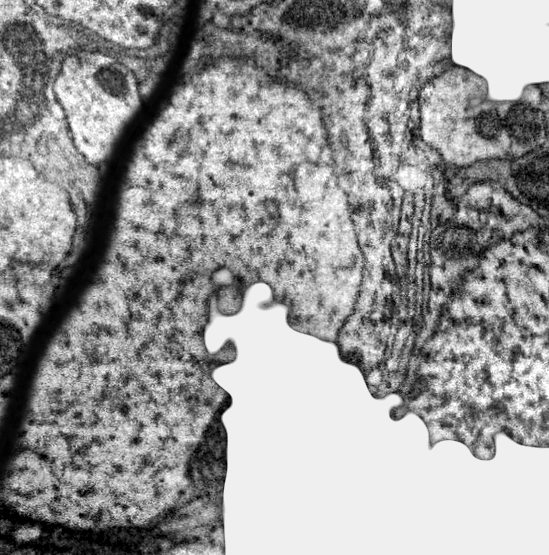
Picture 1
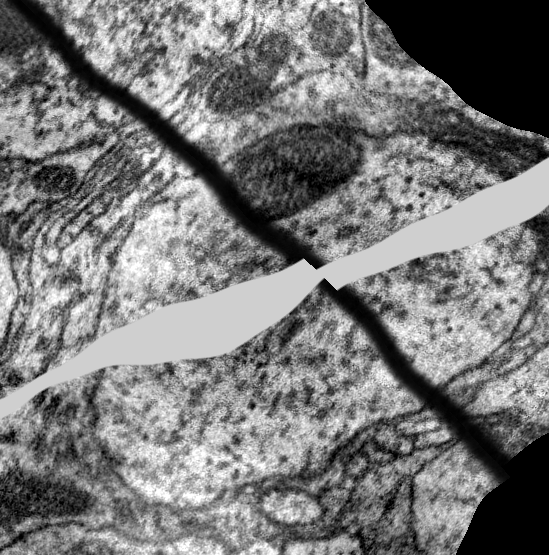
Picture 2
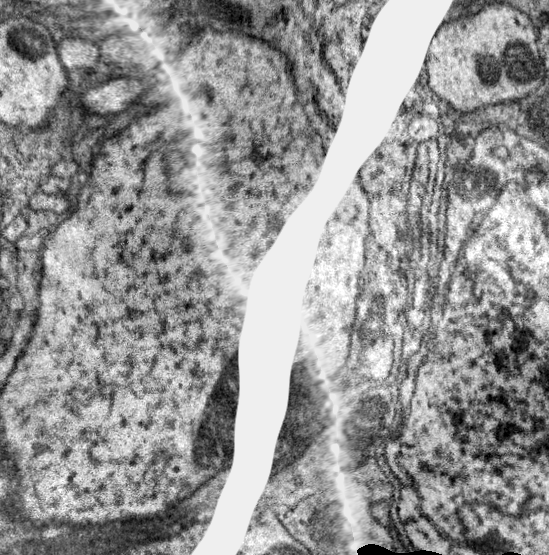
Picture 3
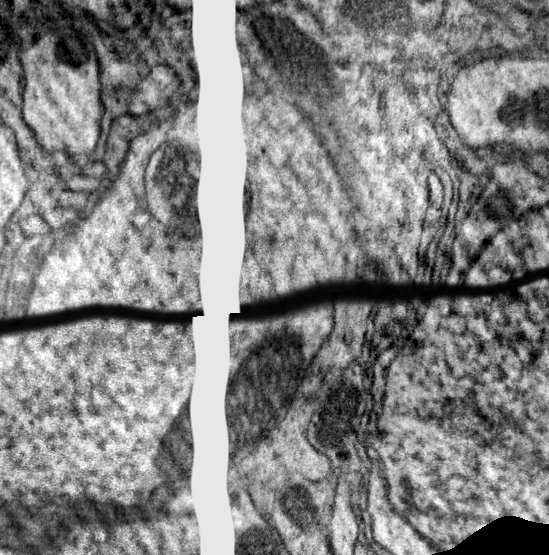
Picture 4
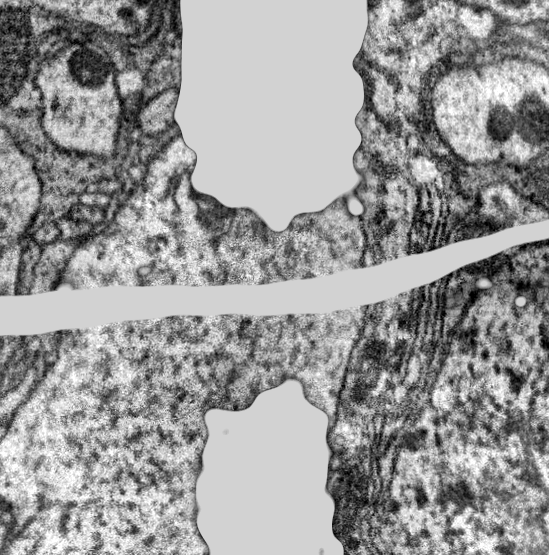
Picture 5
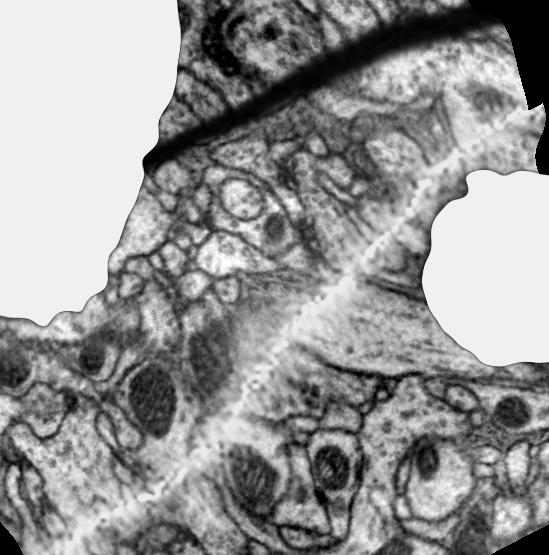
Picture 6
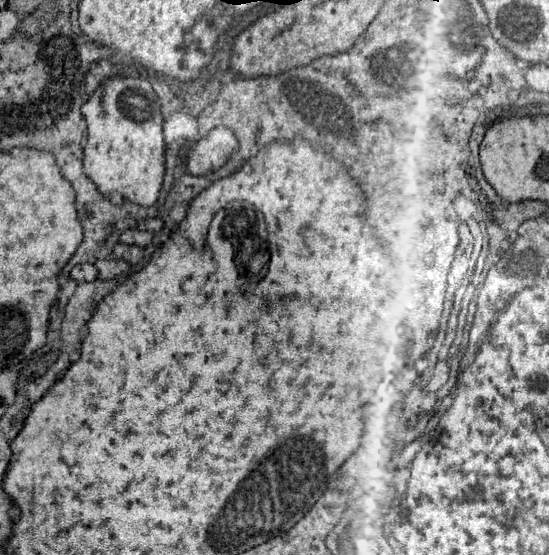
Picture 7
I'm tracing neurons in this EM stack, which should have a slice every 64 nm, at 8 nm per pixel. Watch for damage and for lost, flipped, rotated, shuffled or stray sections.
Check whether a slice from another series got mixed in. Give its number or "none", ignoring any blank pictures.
6

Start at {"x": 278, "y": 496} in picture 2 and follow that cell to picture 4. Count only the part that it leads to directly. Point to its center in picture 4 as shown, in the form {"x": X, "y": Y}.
{"x": 160, "y": 84}

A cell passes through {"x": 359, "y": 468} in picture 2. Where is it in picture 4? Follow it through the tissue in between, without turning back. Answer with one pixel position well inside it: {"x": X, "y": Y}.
{"x": 96, "y": 169}

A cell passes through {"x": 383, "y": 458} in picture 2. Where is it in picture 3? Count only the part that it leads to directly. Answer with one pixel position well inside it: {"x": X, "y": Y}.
{"x": 53, "y": 185}

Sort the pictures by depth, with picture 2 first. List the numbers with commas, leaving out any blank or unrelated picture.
2, 1, 3, 5, 7, 4

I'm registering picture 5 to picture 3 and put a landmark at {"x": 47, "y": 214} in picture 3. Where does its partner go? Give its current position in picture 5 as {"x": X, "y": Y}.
{"x": 78, "y": 222}

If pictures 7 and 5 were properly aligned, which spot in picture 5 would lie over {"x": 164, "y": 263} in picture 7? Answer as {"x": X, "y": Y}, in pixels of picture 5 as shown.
{"x": 130, "y": 226}

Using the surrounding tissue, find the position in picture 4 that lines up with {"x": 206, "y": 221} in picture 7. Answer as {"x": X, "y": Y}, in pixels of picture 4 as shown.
{"x": 144, "y": 161}

